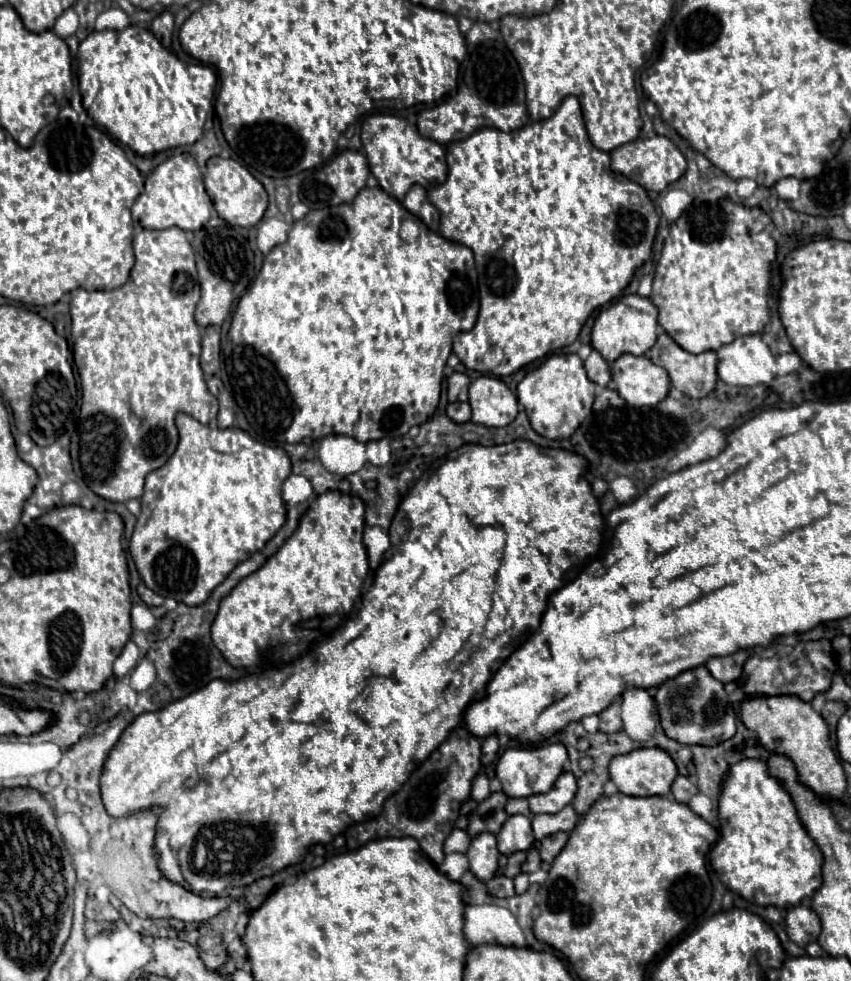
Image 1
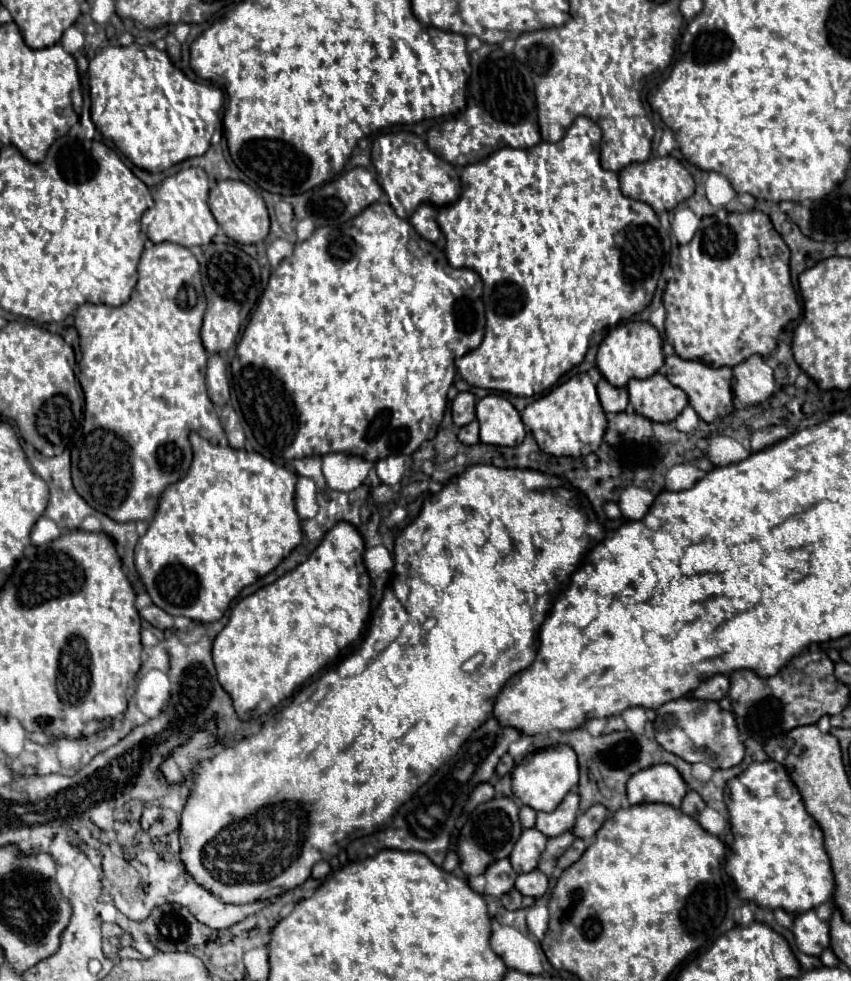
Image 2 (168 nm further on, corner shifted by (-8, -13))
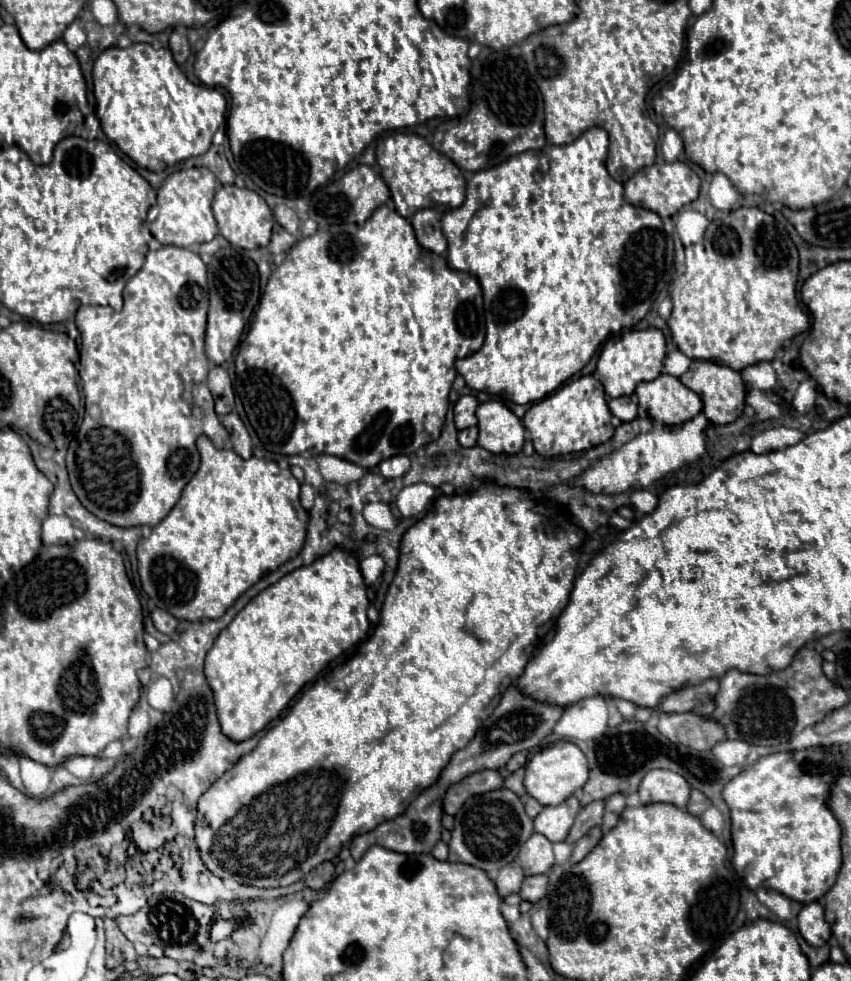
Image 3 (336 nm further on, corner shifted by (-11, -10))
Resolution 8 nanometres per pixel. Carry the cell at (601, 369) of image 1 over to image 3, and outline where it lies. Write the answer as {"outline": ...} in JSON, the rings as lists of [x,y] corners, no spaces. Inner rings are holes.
{"outline":[[[618,397],[608,401],[612,415],[616,415],[620,421],[634,421],[638,417],[638,403],[634,397]]]}

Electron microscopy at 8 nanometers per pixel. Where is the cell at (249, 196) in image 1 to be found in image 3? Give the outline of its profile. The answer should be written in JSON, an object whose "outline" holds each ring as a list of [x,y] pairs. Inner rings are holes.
{"outline":[[[222,185],[218,187],[216,197],[212,201],[212,211],[222,237],[230,241],[230,245],[238,249],[256,249],[268,245],[272,225],[274,225],[274,215],[258,193],[250,189],[240,189],[236,185]]]}

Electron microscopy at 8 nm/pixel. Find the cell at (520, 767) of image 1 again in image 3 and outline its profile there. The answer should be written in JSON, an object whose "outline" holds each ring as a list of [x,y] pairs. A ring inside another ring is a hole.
{"outline":[[[558,741],[554,745],[548,745],[540,749],[526,765],[526,779],[524,787],[526,791],[540,803],[540,805],[560,805],[570,795],[574,795],[576,789],[584,787],[588,779],[588,763],[586,755],[582,755],[580,747],[570,741]]]}

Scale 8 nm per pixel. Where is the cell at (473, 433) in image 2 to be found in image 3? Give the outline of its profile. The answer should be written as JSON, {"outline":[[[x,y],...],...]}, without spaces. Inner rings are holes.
{"outline":[[[468,427],[458,433],[458,443],[462,447],[474,447],[476,439],[478,439],[478,427]]]}

